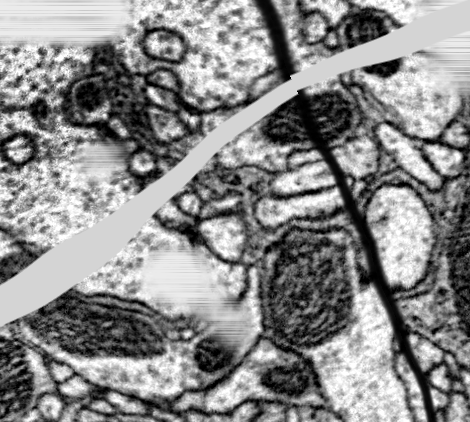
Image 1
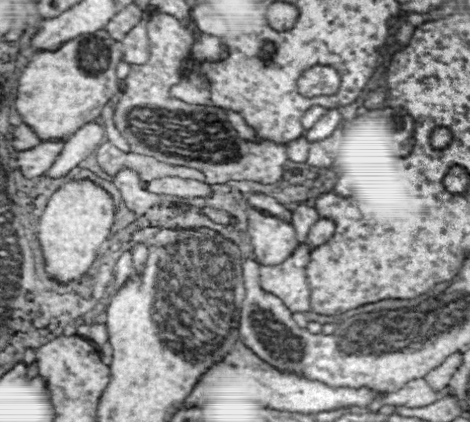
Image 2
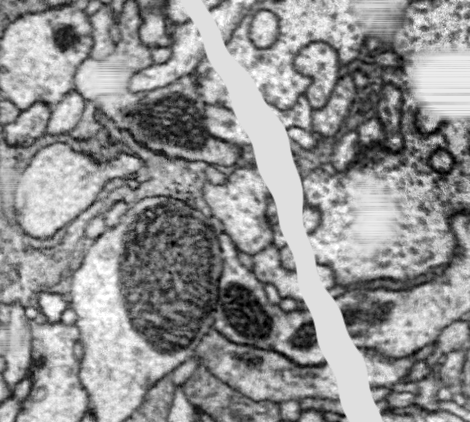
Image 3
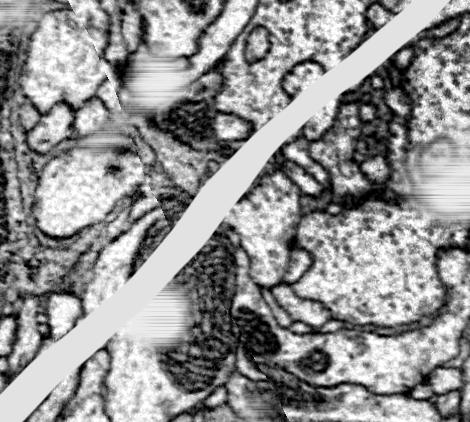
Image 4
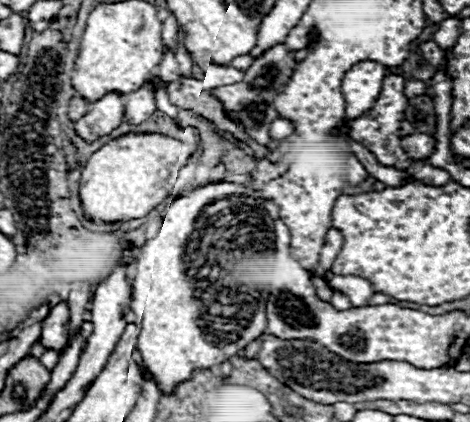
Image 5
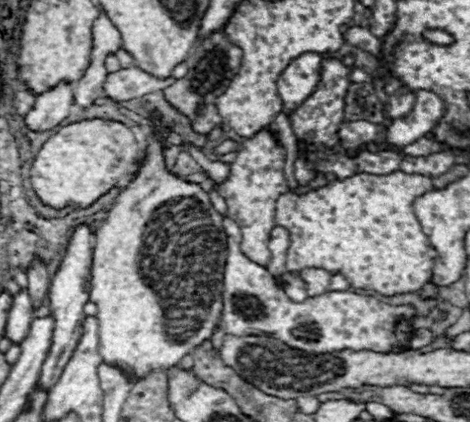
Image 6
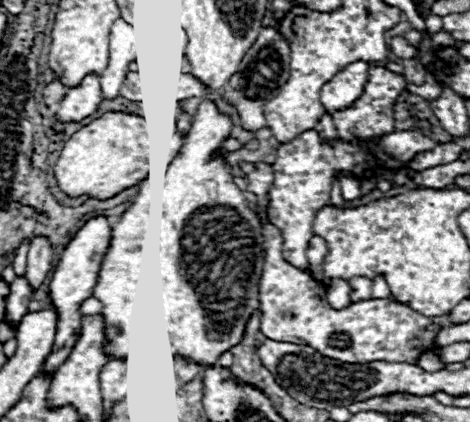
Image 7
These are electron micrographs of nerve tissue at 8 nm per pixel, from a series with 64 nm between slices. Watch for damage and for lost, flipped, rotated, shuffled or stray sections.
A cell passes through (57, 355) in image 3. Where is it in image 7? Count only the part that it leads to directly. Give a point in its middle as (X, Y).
(77, 382)

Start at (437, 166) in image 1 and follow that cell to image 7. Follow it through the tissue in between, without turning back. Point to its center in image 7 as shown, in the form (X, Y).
(79, 103)

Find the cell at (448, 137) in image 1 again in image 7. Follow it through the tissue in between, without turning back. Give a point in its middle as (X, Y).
(54, 93)

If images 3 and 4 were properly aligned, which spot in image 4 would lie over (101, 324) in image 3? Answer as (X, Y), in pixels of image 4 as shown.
(127, 357)

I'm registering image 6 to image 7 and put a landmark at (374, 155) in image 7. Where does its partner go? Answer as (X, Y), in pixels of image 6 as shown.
(325, 144)

